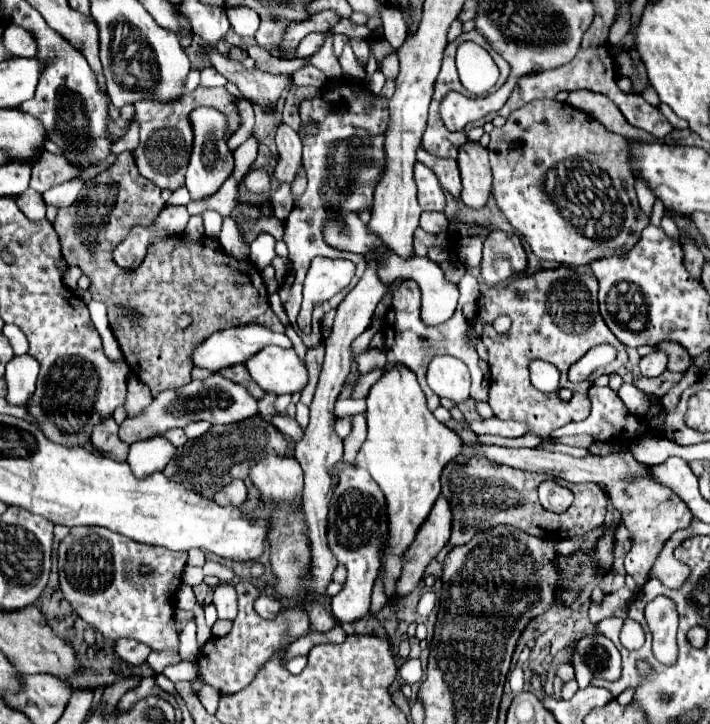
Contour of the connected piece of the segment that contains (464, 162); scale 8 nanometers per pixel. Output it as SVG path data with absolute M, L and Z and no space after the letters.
M476 142L460 148L458 166L462 174L462 202L474 210L486 206L492 188L488 150Z

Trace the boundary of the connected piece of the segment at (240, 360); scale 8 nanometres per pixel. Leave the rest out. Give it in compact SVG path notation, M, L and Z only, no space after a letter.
M240 326L240 328L228 328L228 330L220 330L216 334L212 334L208 340L204 340L192 360L194 360L194 366L198 368L206 368L210 372L218 372L222 368L228 368L232 364L244 364L248 358L252 358L252 354L260 352L264 346L280 346L280 348L292 348L292 342L288 340L286 334L276 334L264 326Z

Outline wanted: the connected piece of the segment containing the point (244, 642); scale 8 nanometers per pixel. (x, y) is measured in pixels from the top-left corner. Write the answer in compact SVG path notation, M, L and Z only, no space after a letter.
M242 580L242 582L236 584L236 592L238 592L238 600L240 600L240 612L232 622L232 630L222 638L208 640L204 644L204 648L198 652L196 676L192 680L194 694L200 694L200 688L204 684L212 686L220 696L228 696L228 694L236 694L236 692L244 690L254 680L254 676L264 666L264 662L280 646L290 644L308 634L310 622L308 622L306 612L300 610L300 608L288 608L281 612L276 620L264 620L256 614L254 606L252 606L254 600L260 596L258 588L252 582Z

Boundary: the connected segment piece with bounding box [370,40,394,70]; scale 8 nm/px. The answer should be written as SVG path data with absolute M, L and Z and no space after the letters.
M374 40L374 42L370 44L370 50L372 50L372 54L374 54L376 62L378 62L378 70L380 70L382 60L384 60L388 54L394 52L394 48L392 48L388 42L380 42L380 40Z

